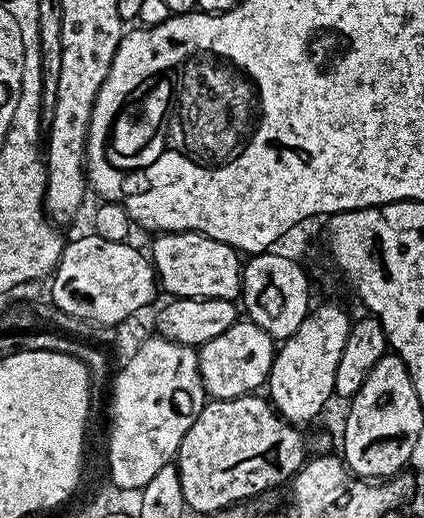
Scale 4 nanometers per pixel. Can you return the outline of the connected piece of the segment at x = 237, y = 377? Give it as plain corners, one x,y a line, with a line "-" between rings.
240,320
235,326
228,328
228,332
216,336
216,340
208,340
208,344
204,344
198,350
200,376
207,395
211,399
238,398
245,394
255,393
259,389
257,386
265,387
274,363
275,353
275,339
271,338
268,332
264,332
264,328
260,328
255,322
249,320

